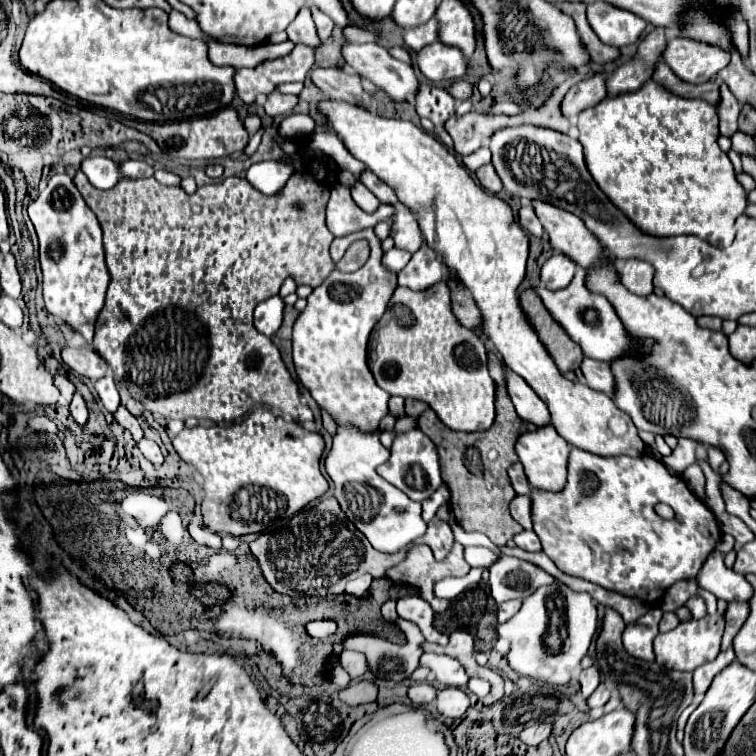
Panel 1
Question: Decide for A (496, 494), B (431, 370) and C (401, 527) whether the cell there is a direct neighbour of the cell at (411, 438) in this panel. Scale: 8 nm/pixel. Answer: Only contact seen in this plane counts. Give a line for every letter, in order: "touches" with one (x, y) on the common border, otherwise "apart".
A: touches (436, 451)
B: apart
C: touches (391, 483)

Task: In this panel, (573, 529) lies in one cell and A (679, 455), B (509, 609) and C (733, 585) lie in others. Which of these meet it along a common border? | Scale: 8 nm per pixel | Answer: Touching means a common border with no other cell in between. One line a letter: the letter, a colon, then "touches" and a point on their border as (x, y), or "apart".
A: touches (668, 470)
B: apart
C: touches (702, 564)

